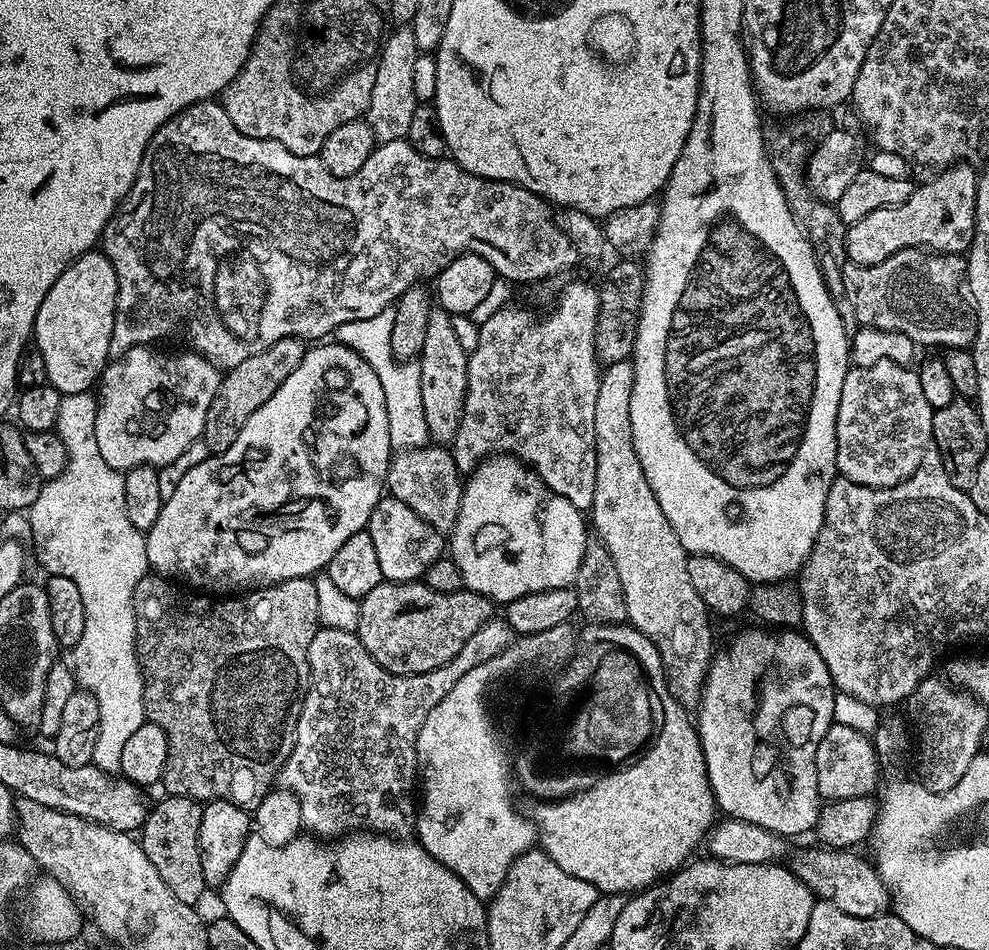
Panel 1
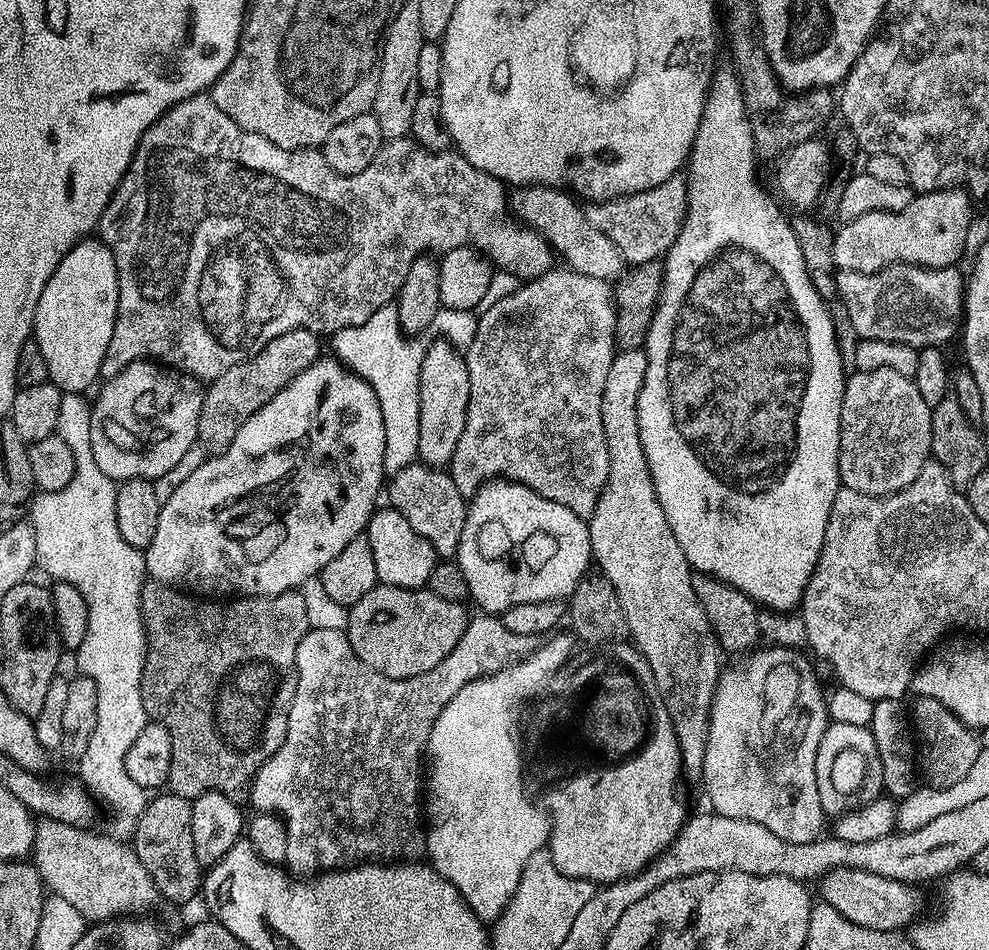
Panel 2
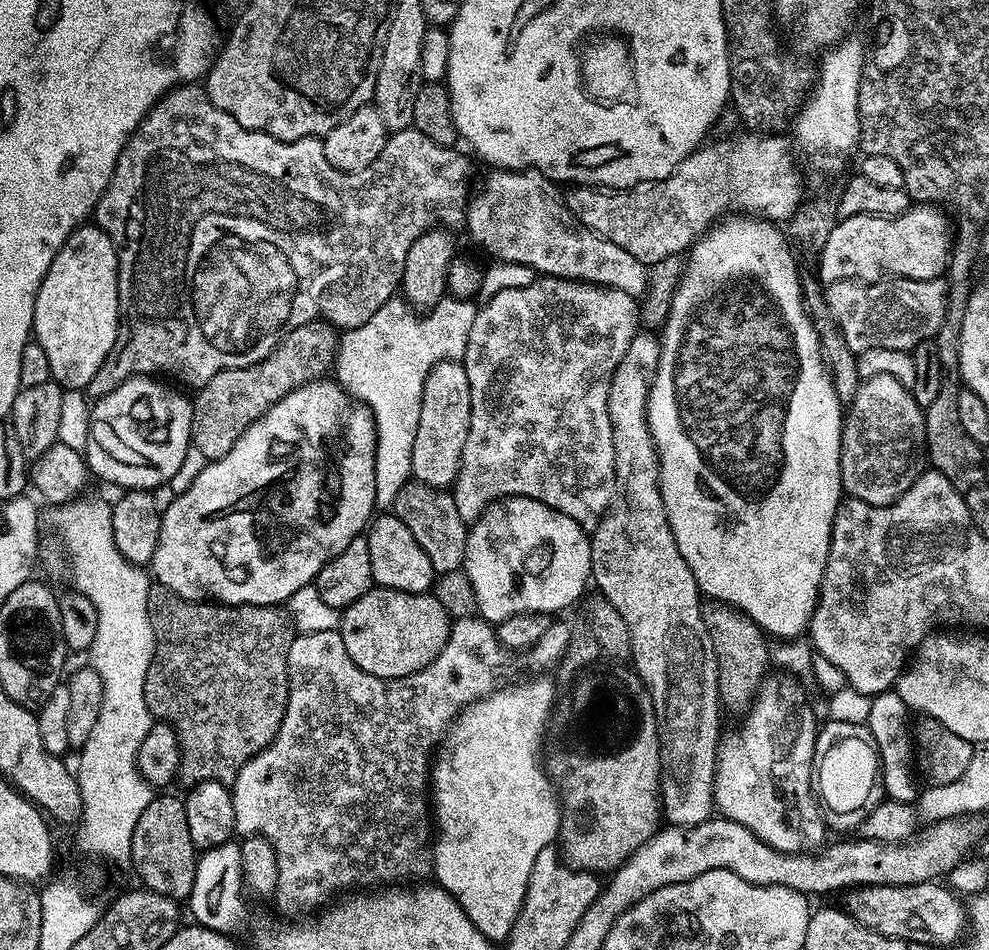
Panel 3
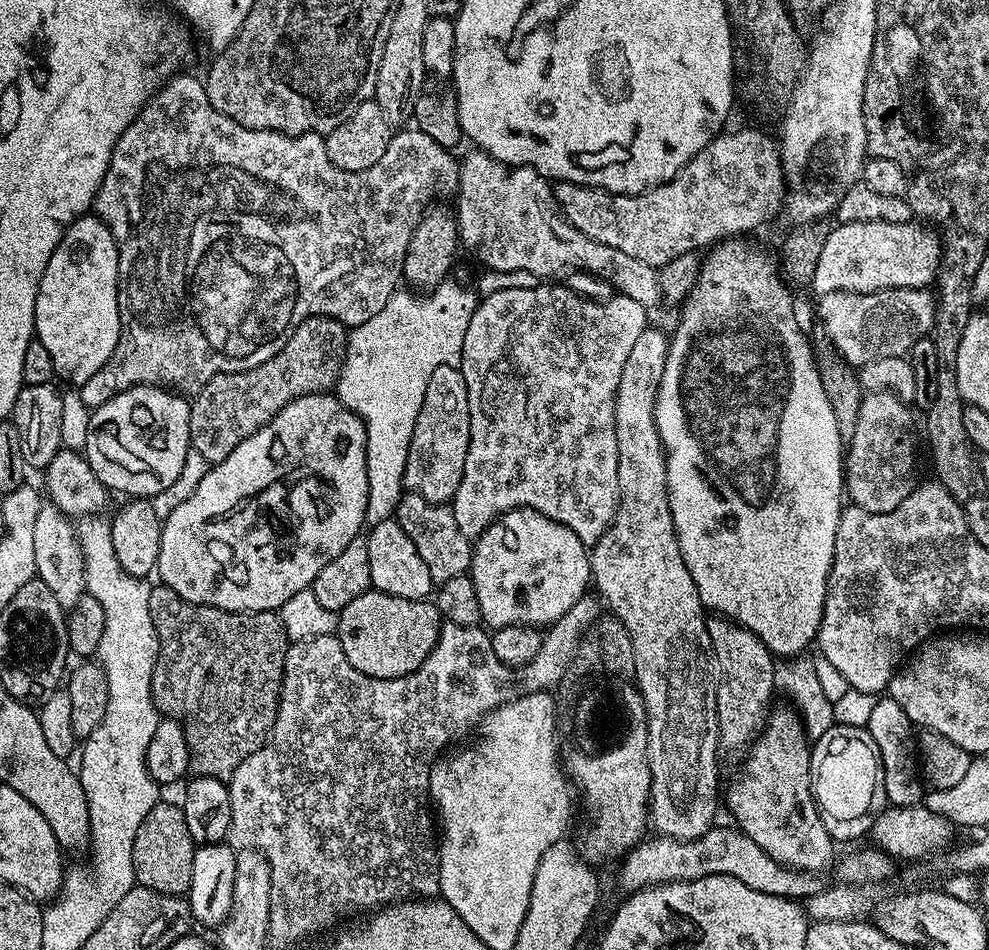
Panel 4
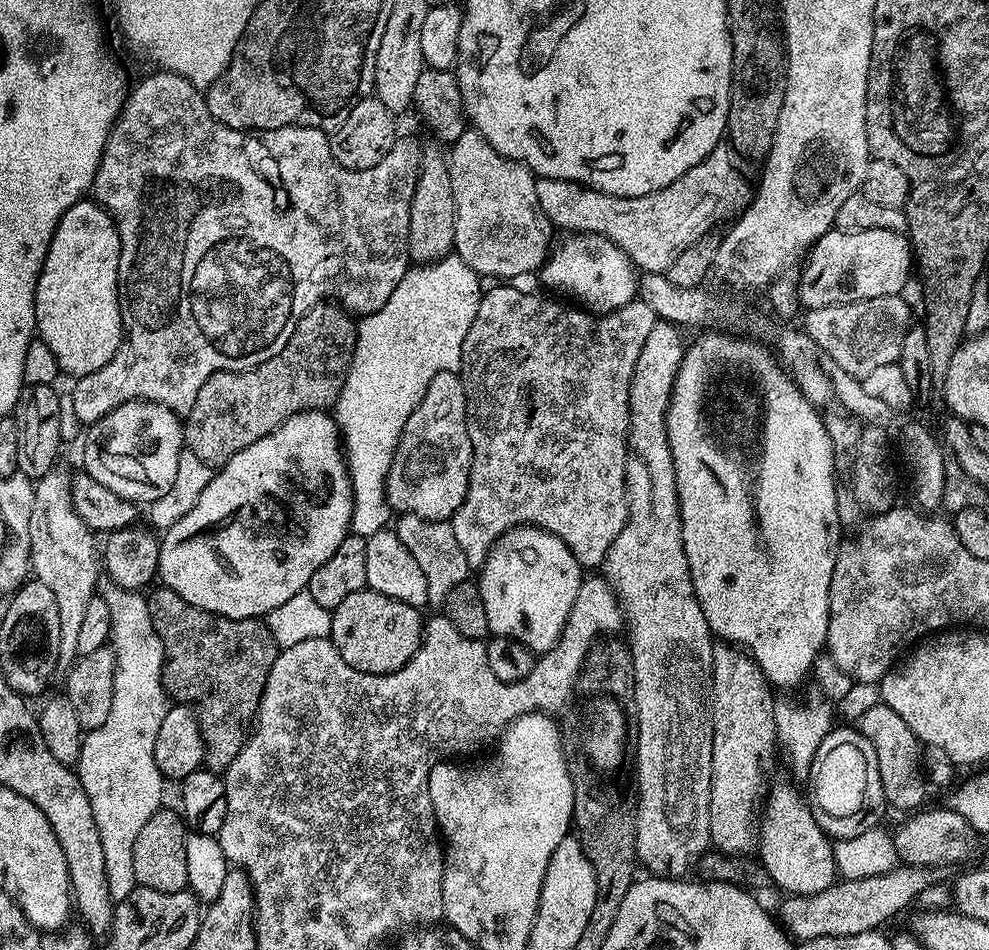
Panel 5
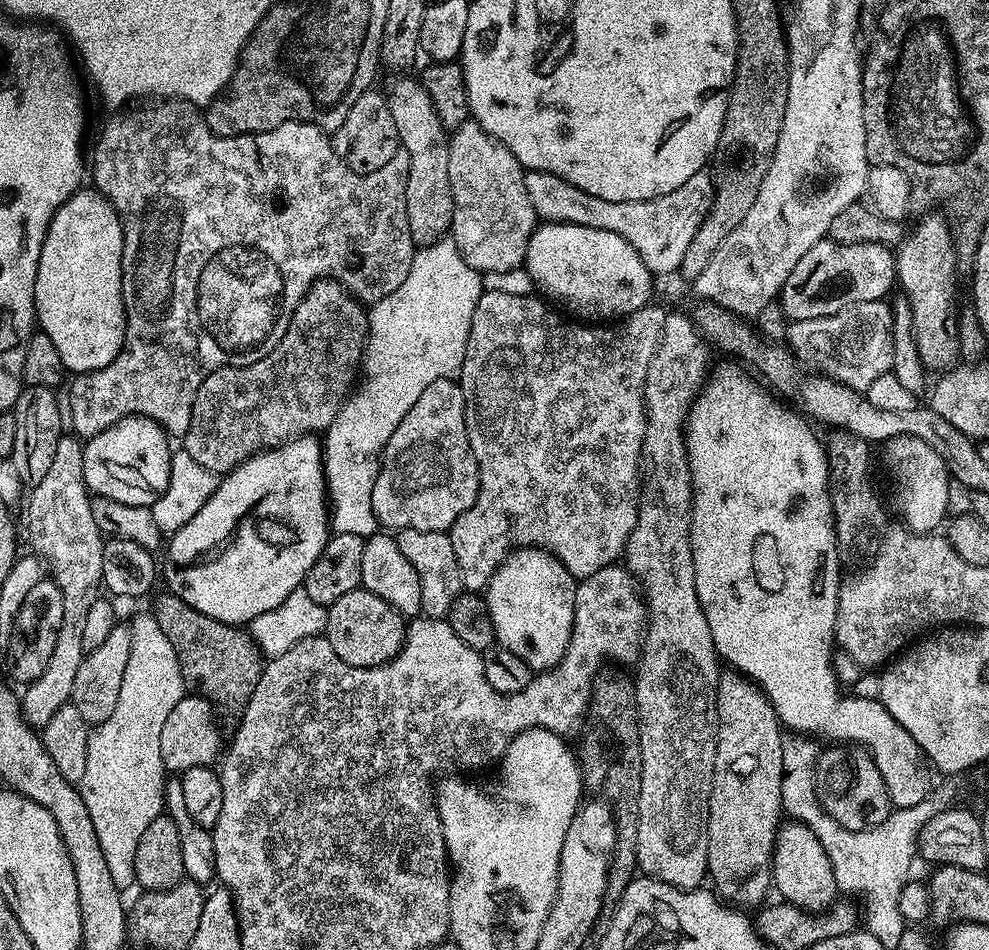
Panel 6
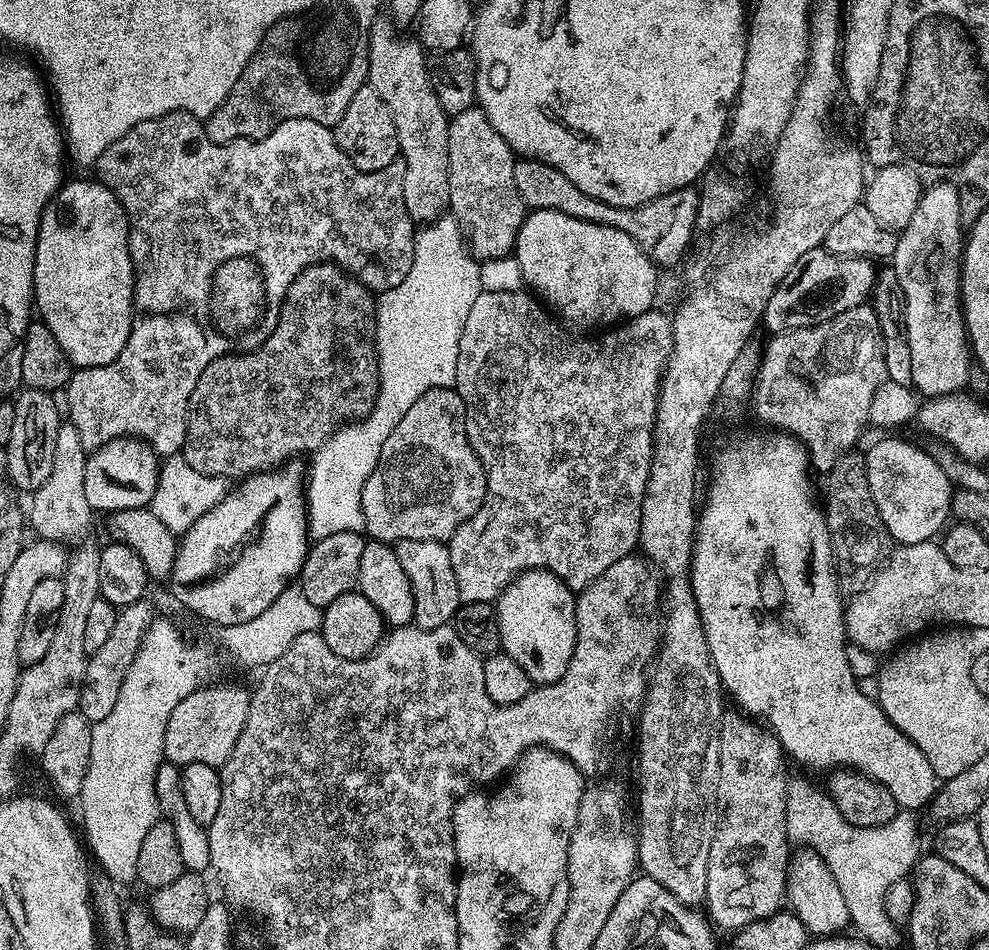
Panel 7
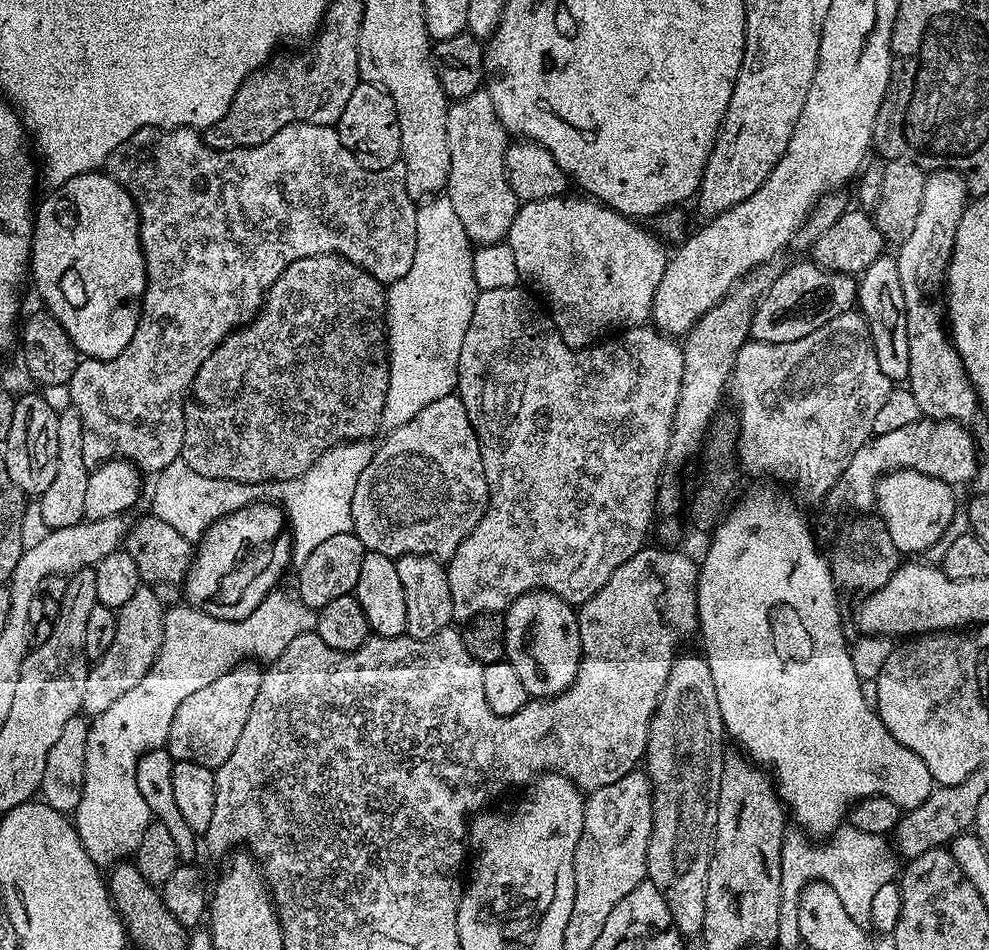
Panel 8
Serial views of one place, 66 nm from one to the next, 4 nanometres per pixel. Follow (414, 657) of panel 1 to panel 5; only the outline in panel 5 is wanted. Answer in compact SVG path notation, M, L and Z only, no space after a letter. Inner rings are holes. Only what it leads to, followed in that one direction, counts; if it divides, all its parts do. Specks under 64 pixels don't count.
M371 590L349 594L343 602L338 602L336 608L331 609L331 614L332 645L336 647L338 654L342 654L342 658L346 658L350 666L354 666L354 670L362 670L366 674L390 674L406 666L406 662L410 662L410 658L414 658L414 654L420 649L420 642L424 638L426 620L425 617L420 617L421 609Z

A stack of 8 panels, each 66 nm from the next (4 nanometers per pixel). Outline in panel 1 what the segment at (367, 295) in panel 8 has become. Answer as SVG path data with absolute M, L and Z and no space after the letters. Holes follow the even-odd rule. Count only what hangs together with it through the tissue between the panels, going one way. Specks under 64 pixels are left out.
M284 336L274 346L246 358L246 362L238 362L238 366L227 369L223 373L218 394L214 394L214 402L210 402L210 410L206 410L206 426L203 440L209 453L225 452L234 446L234 438L246 426L250 414L258 410L258 406L266 406L270 398L274 398L274 390L298 370L298 362L302 362L306 351L305 341L299 336Z

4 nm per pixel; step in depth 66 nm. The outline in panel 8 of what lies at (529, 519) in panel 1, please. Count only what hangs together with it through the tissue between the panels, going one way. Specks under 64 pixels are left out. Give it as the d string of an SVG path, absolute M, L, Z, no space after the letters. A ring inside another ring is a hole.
M537 590L528 592L525 596L519 596L503 613L504 617L504 655L510 662L510 666L514 666L514 671L520 675L522 686L526 686L529 697L537 700L551 700L554 696L561 696L567 688L572 685L574 678L578 674L578 666L580 665L580 617L577 609L571 604L567 604L561 596L555 596L552 592Z

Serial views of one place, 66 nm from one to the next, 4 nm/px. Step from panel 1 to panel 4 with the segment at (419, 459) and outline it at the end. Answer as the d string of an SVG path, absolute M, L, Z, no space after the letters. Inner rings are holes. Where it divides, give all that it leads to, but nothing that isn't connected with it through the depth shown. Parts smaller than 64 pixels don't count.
M405 491L394 518L402 530L410 534L410 542L414 542L418 554L422 554L422 562L426 562L426 570L430 570L433 585L439 586L450 578L463 576L471 569L473 541L458 530L458 522L454 522L454 514L448 504L435 504L416 492Z

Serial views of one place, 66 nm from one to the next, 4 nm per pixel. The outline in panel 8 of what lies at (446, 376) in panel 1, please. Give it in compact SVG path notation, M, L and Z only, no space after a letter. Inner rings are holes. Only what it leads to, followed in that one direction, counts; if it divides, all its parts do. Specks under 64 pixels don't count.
M459 395L439 396L430 402L430 406L418 410L410 422L391 429L387 435L384 445L373 451L370 466L362 470L354 486L352 531L370 552L393 558L435 556L437 560L447 562L472 533L474 526L478 526L488 508L488 479L466 406Z

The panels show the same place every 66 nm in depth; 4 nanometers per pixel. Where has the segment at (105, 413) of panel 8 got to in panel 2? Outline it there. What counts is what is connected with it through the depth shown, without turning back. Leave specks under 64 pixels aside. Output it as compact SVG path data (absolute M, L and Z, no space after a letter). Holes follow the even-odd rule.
M201 94L198 96L191 96L182 102L178 102L174 107L167 108L167 110L149 126L146 130L146 134L142 134L142 138L136 147L136 153L132 159L132 164L128 168L128 172L122 178L120 185L116 187L116 193L110 198L110 202L106 206L106 210L102 214L102 218L98 225L99 239L103 240L105 246L114 254L116 277L118 278L118 310L116 311L116 325L114 326L114 334L110 338L110 346L106 346L106 358L102 358L100 375L104 378L111 378L119 374L126 366L133 364L135 360L150 360L159 362L164 366L171 366L173 369L179 370L181 373L189 376L195 376L196 379L201 382L211 382L217 380L217 378L230 366L234 366L243 360L249 360L254 354L261 352L267 344L274 342L274 338L278 338L278 334L286 334L295 328L305 328L317 334L331 334L338 330L342 330L346 326L362 326L362 322L366 322L366 318L370 318L370 314L374 314L378 310L389 307L389 305L395 301L400 287L402 286L402 282L406 278L406 270L410 270L412 263L414 263L419 256L425 255L425 253L443 254L454 250L456 247L471 245L477 251L483 253L497 269L514 274L520 277L521 281L524 282L534 279L535 276L541 276L542 274L552 271L554 267L554 253L552 247L550 247L538 233L521 223L519 219L511 218L512 220L510 220L508 216L510 217L510 192L504 181L494 178L490 174L486 174L486 170L478 170L478 166L470 166L470 162L467 158L461 156L460 153L455 150L431 152L411 138L390 140L382 145L378 150L378 154L374 154L374 162L370 162L370 166L366 166L366 170L362 170L362 174L343 176L334 170L330 170L330 166L324 161L323 151L315 148L299 148L298 151L291 152L285 148L274 146L274 142L270 142L258 134L250 134L246 130L242 130L233 120L226 118L226 114L222 114L222 110L218 110L218 106L214 106L211 95Z

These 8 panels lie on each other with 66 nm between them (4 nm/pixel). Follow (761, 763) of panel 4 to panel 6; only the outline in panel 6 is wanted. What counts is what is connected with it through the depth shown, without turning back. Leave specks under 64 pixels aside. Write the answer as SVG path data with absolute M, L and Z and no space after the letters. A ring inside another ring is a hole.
M781 823L776 834L776 849L772 855L772 882L775 891L780 891L781 901L805 908L807 912L823 912L838 899L838 889L830 858L822 850L822 842L804 824Z

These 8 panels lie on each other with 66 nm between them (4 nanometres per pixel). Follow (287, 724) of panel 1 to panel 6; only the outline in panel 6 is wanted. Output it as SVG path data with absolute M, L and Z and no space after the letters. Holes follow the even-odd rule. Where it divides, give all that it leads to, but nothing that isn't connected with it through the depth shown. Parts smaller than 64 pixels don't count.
M171 594L163 595L156 600L154 615L162 634L166 634L166 638L170 638L170 646L174 646L180 673L185 681L189 685L200 684L199 695L221 713L243 713L254 686L258 686L258 678L264 672L266 663L251 631L218 622L194 610L194 606L182 602L182 598Z

